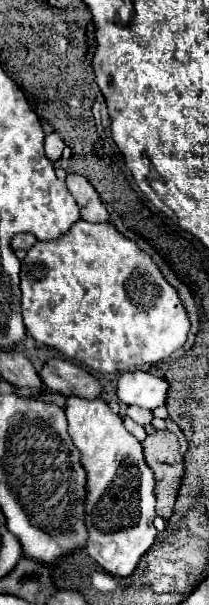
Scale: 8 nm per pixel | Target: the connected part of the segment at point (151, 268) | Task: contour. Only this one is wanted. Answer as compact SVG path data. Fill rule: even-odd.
M78 221L68 235L56 241L37 241L22 261L20 289L22 319L28 333L36 341L102 373L154 365L180 349L190 329L188 315L184 307L180 307L180 297L160 275L156 263L152 263L136 243L120 235L110 223L96 225Z

